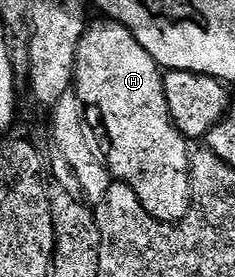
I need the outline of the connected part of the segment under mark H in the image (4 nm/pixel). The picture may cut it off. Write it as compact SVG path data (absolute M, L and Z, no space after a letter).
M114 21L103 22L107 23L92 22L81 37L81 45L77 45L74 94L78 95L84 108L91 110L92 107L99 114L107 130L111 148L105 154L105 162L112 176L137 193L141 205L154 219L163 223L179 223L189 213L191 204L192 152L187 151L188 140L184 139L171 120L163 88L164 72L128 27Z

